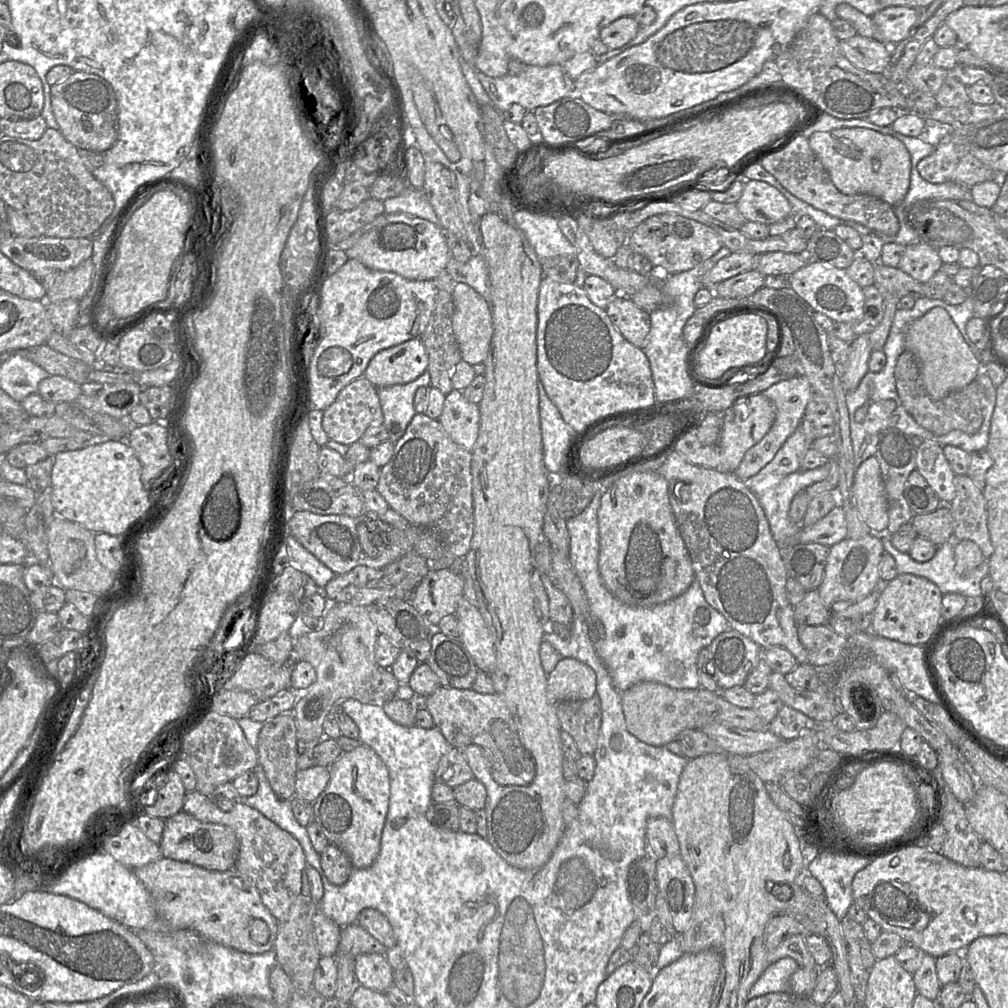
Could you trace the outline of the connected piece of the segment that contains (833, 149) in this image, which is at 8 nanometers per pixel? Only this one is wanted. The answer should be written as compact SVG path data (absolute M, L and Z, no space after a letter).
M854 127L814 132L808 142L833 184L843 194L871 195L891 206L897 206L904 200L910 186L911 157L906 146L897 138Z

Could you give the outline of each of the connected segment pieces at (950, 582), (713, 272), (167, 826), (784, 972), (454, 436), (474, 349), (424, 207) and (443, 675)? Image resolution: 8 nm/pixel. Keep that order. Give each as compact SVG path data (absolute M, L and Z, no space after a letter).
M885 530L885 533L873 533L879 539L881 539L884 550L893 556L896 563L896 570L898 574L912 574L915 576L923 577L932 583L934 583L941 593L959 593L965 597L975 597L982 594L980 583L981 580L989 574L989 561L984 561L974 570L969 577L960 577L954 570L955 559L954 559L954 546L957 543L955 538L949 539L946 543L937 547L937 551L933 558L926 562L917 562L913 560L908 553L902 553L897 550L890 541L890 534Z
M732 252L719 260L702 278L703 287L714 288L718 283L742 272L756 270L759 255L750 252Z
M182 810L164 821L159 847L165 858L221 872L234 868L239 849L237 837L231 828L201 822Z
M790 957L781 958L769 965L751 987L748 1001L768 993L789 992L789 979L798 968L797 962Z
M453 389L446 395L437 420L452 441L472 453L480 424L478 404L470 402L461 391Z
M455 283L451 294L454 305L453 333L461 358L470 365L484 363L493 335L490 305L464 283Z
M407 187L397 197L383 201L385 214L404 213L439 224L439 219L423 189Z
M434 630L430 636L431 650L427 663L440 680L441 686L471 689L479 669L460 638L453 638Z

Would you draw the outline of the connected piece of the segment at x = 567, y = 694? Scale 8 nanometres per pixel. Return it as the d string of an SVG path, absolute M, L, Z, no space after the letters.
M562 658L547 675L547 694L555 704L590 699L596 694L596 674L576 659Z

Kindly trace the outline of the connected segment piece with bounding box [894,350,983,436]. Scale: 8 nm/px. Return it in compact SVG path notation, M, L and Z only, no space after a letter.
M904 350L898 357L894 376L897 393L902 405L914 420L926 430L941 436L952 430L961 430L967 434L974 434L980 429L983 416L979 387L976 381L971 382L961 390L948 394L940 400L933 400L926 391L918 363L908 350Z

